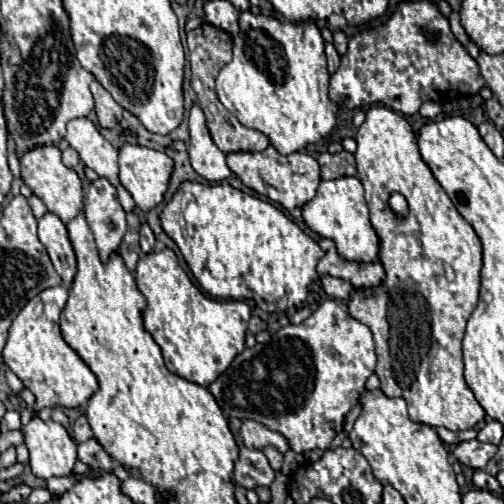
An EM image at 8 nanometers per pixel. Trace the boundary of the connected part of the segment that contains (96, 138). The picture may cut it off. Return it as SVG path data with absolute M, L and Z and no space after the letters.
M75 119L67 125L67 137L81 161L91 167L99 177L105 177L111 185L119 185L117 149L99 133L89 119Z

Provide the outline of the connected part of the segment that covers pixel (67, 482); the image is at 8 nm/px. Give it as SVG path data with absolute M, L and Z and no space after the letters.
M67 475L67 477L51 477L49 481L47 481L47 489L53 493L53 495L57 495L57 493L63 493L65 489L71 489L77 481L81 481L83 477L87 477L87 475Z

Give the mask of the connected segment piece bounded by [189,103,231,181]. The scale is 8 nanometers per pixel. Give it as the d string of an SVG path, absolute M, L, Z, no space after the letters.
M199 103L191 107L189 131L191 131L189 157L191 157L193 169L207 181L223 181L231 177L231 171L225 163L225 153L213 143Z

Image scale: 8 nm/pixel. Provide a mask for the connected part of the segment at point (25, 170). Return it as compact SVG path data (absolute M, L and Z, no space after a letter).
M37 147L35 151L27 151L21 159L21 175L23 181L33 189L33 193L47 205L51 213L55 213L63 223L69 223L83 211L83 187L77 173L63 165L59 147Z

